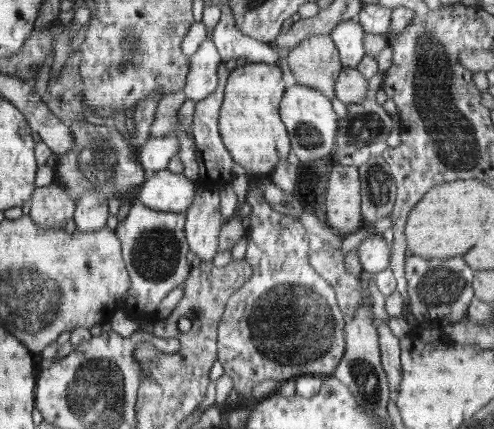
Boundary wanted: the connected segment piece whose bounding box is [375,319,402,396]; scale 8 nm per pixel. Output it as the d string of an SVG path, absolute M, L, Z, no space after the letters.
M376 319L375 326L379 336L381 366L386 371L390 392L396 396L398 395L400 379L402 379L401 346L399 345L399 339L390 331L388 323Z

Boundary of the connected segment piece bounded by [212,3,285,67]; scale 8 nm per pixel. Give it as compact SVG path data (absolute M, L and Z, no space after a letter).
M229 3L219 7L220 22L212 30L212 38L223 62L232 58L246 58L248 63L274 64L279 67L285 63L269 43L248 37L238 29Z

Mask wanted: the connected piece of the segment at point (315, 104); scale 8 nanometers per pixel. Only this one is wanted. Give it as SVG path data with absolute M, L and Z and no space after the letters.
M292 86L292 88L285 89L279 116L292 141L291 149L301 163L322 159L331 154L336 144L339 118L328 96L308 86Z

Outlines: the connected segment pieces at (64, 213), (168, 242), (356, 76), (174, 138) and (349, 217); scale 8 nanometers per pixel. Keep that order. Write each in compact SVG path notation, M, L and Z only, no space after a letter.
M53 180L50 184L36 187L30 198L30 212L31 220L38 224L43 229L64 228L68 220L70 220L75 213L75 203L70 197L70 193L66 190L65 185L58 183L58 180Z
M134 201L128 215L123 222L117 225L114 232L116 237L120 239L122 256L131 278L130 289L124 293L121 305L123 308L130 308L130 312L134 312L136 316L140 317L144 316L144 314L150 314L150 312L156 313L162 298L172 292L174 288L180 286L191 270L186 261L189 246L184 236L185 212L160 212Z
M342 67L336 77L335 96L346 105L358 104L370 97L368 79L357 68Z
M176 132L165 137L152 137L137 149L139 164L146 172L167 171L168 164L173 156L180 151L180 141Z
M338 165L331 170L326 190L326 218L327 225L344 236L364 226L358 168Z

